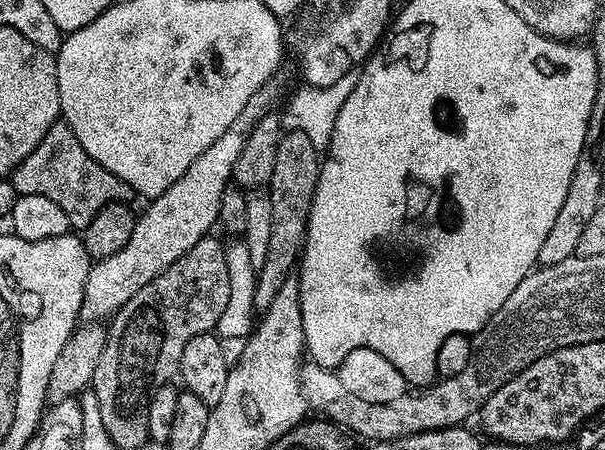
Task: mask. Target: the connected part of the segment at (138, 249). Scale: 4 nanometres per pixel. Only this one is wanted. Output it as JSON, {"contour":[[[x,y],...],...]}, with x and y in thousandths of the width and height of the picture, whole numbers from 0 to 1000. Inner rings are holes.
{"contour":[[[435,196],[402,240],[402,249],[329,347],[322,347],[322,364],[276,418],[260,440],[245,451],[240,469],[225,478],[225,493],[215,531],[203,551],[175,573],[162,573],[147,593],[144,631],[140,633],[140,664],[134,678],[136,718],[145,720],[162,711],[175,709],[198,689],[230,640],[250,631],[256,613],[263,613],[296,569],[302,569],[322,544],[327,533],[340,527],[347,518],[350,502],[360,500],[364,480],[364,444],[369,440],[370,422],[382,409],[388,356],[395,356],[395,338],[402,338],[405,307],[412,298],[413,284],[421,278],[430,262],[446,242],[451,227],[451,209],[445,196]]]}

